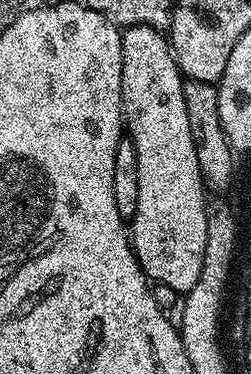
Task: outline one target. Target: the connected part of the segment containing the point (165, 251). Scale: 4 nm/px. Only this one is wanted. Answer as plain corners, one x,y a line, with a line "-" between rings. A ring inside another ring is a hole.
127,24
122,33
122,119
128,139
136,150
140,198
132,221
134,258
147,281
172,286
179,294
190,291
203,265
205,239
208,238
207,185
196,158
192,126
188,126
188,106
184,106
184,77
170,51
169,39
159,29
147,24

